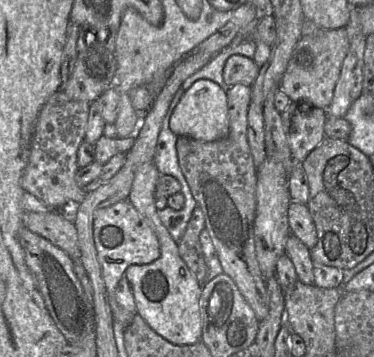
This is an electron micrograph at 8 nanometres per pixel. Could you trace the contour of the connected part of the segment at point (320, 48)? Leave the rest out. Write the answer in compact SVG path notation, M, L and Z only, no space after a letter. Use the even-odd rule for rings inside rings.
M345 27L338 29L320 28L313 34L302 36L293 50L287 69L281 79L280 89L297 105L311 103L313 107L327 109L332 102L349 46L350 41Z

